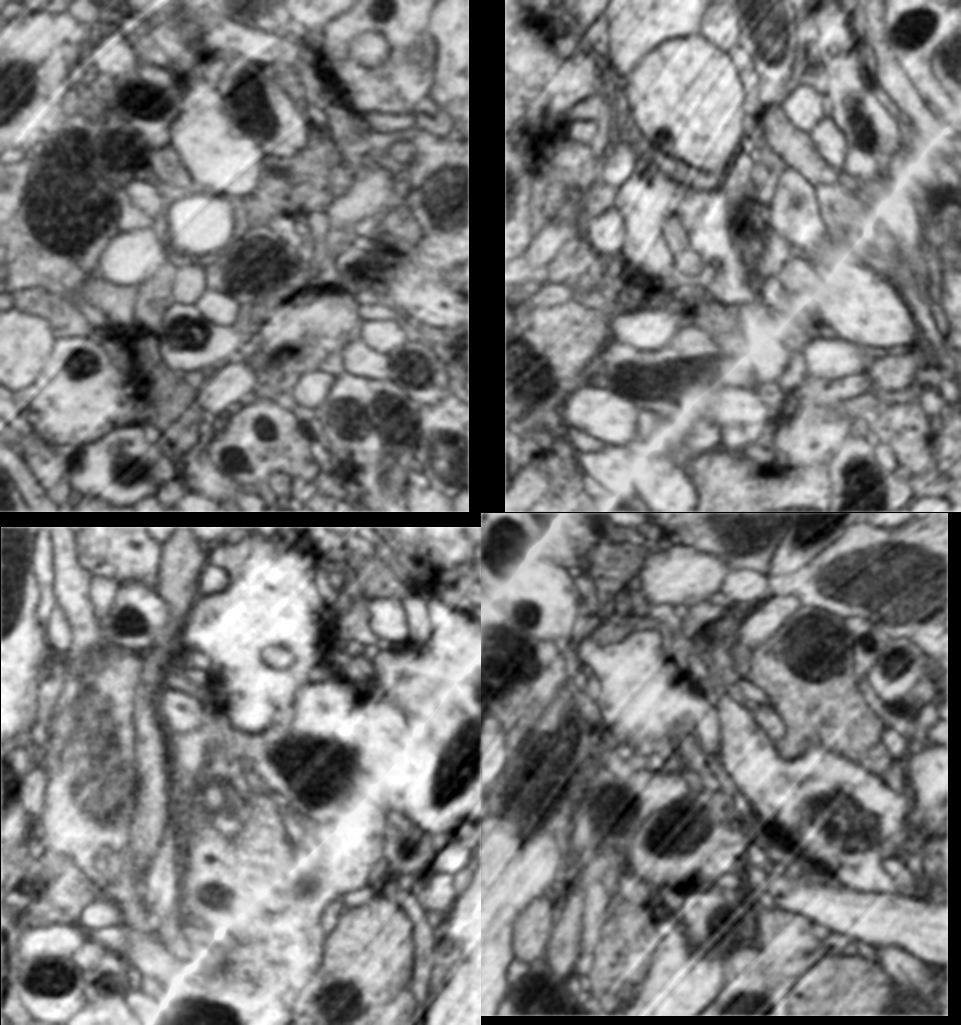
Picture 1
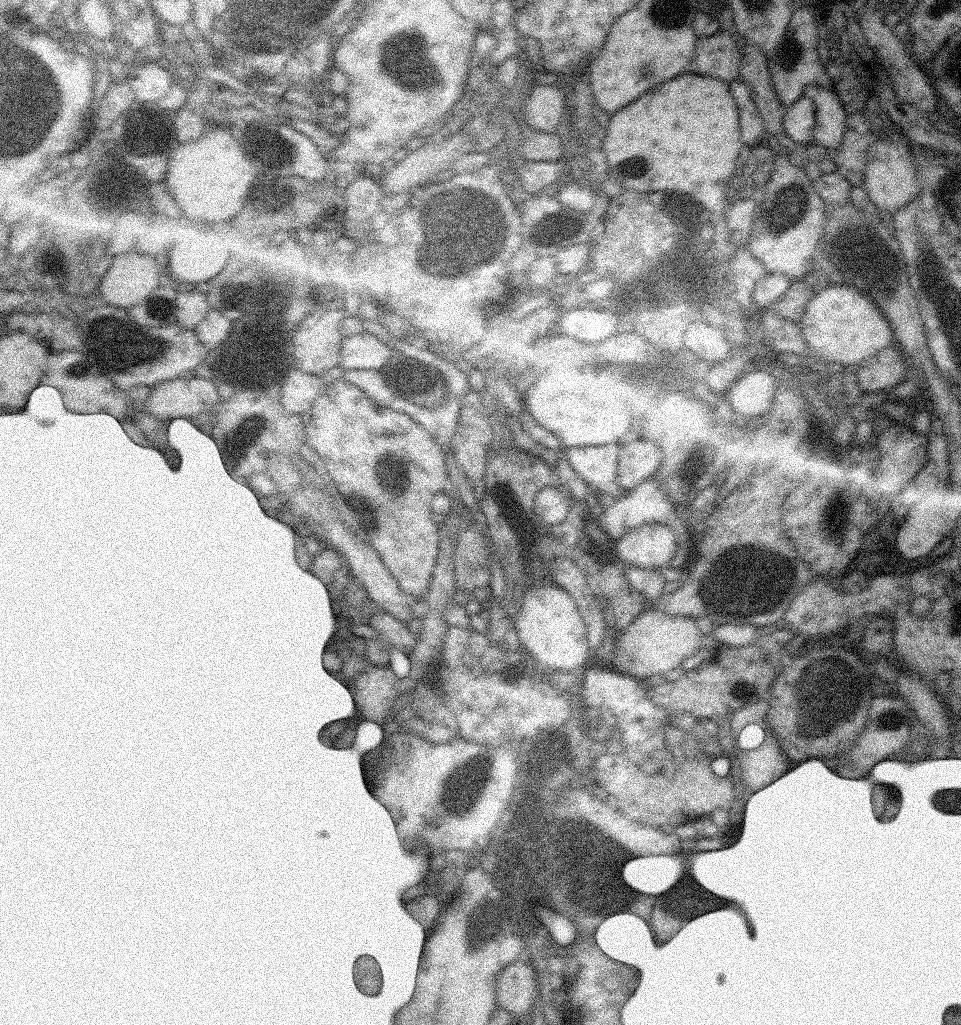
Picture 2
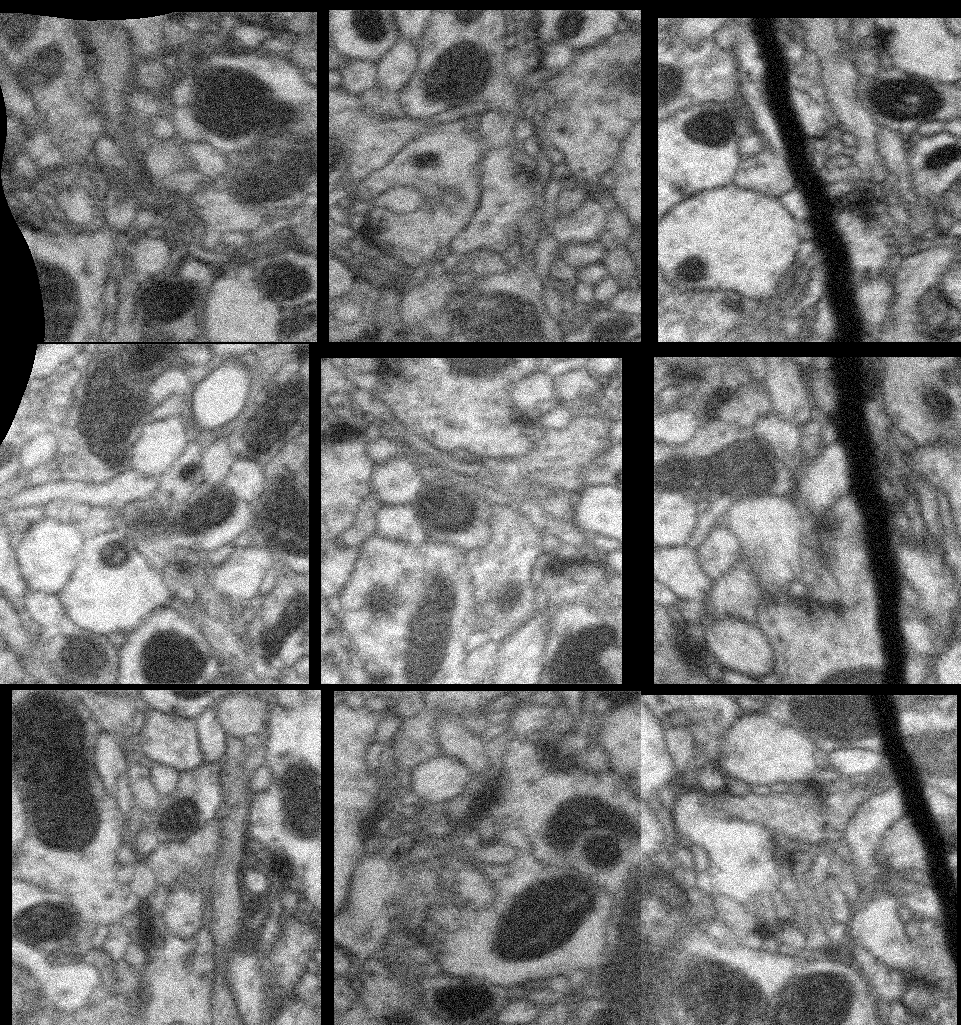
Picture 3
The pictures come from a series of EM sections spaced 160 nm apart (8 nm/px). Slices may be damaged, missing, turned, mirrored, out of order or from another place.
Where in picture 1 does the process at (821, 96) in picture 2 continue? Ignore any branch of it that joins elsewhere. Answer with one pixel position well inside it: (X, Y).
(829, 141)

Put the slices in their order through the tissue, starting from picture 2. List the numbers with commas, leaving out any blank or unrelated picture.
2, 3, 1

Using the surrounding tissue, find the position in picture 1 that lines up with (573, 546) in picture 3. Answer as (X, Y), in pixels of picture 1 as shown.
(549, 438)

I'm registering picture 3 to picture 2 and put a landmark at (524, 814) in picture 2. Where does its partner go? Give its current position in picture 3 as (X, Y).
(636, 935)

